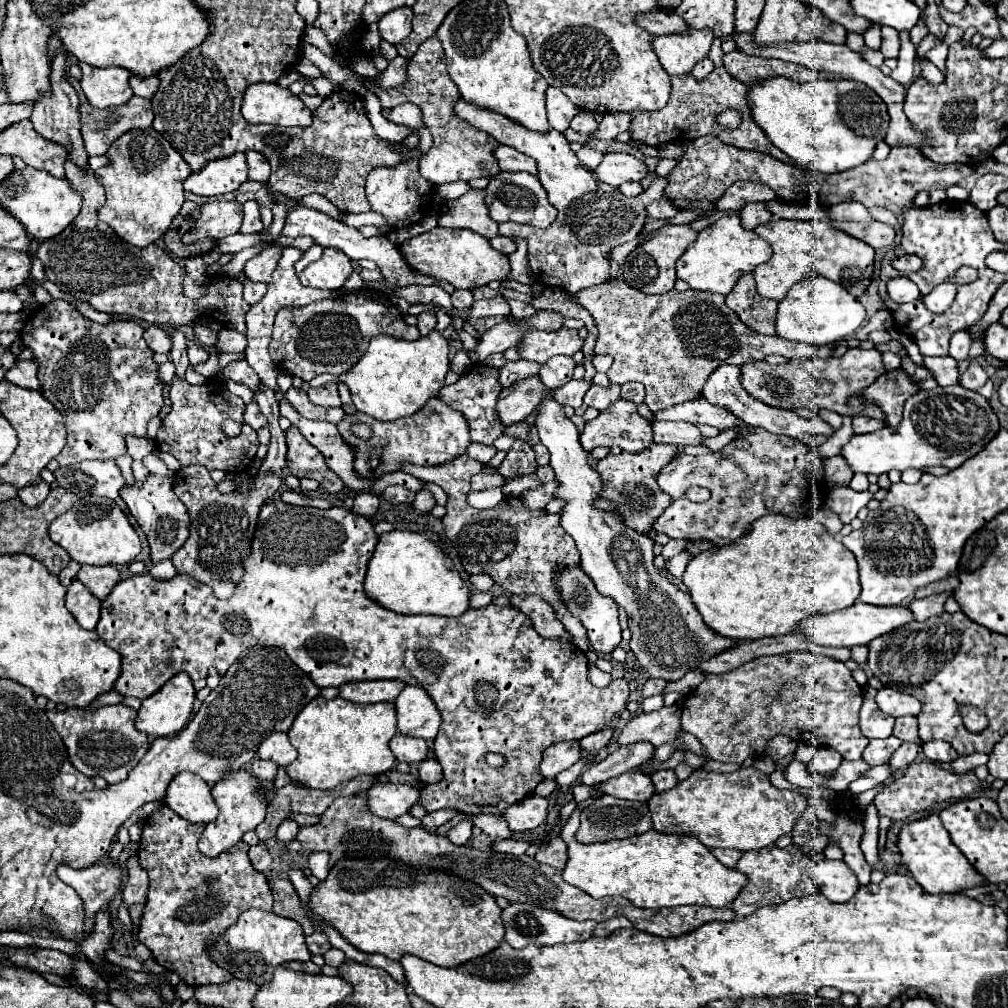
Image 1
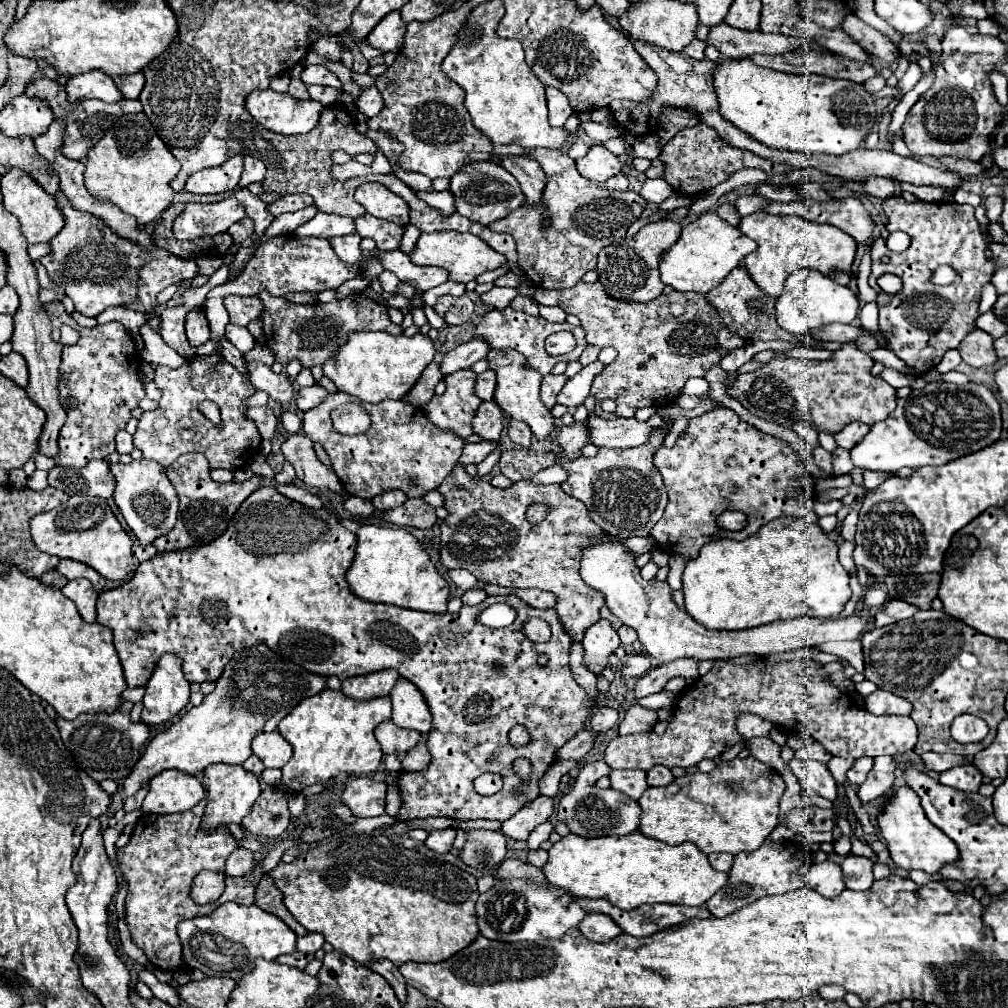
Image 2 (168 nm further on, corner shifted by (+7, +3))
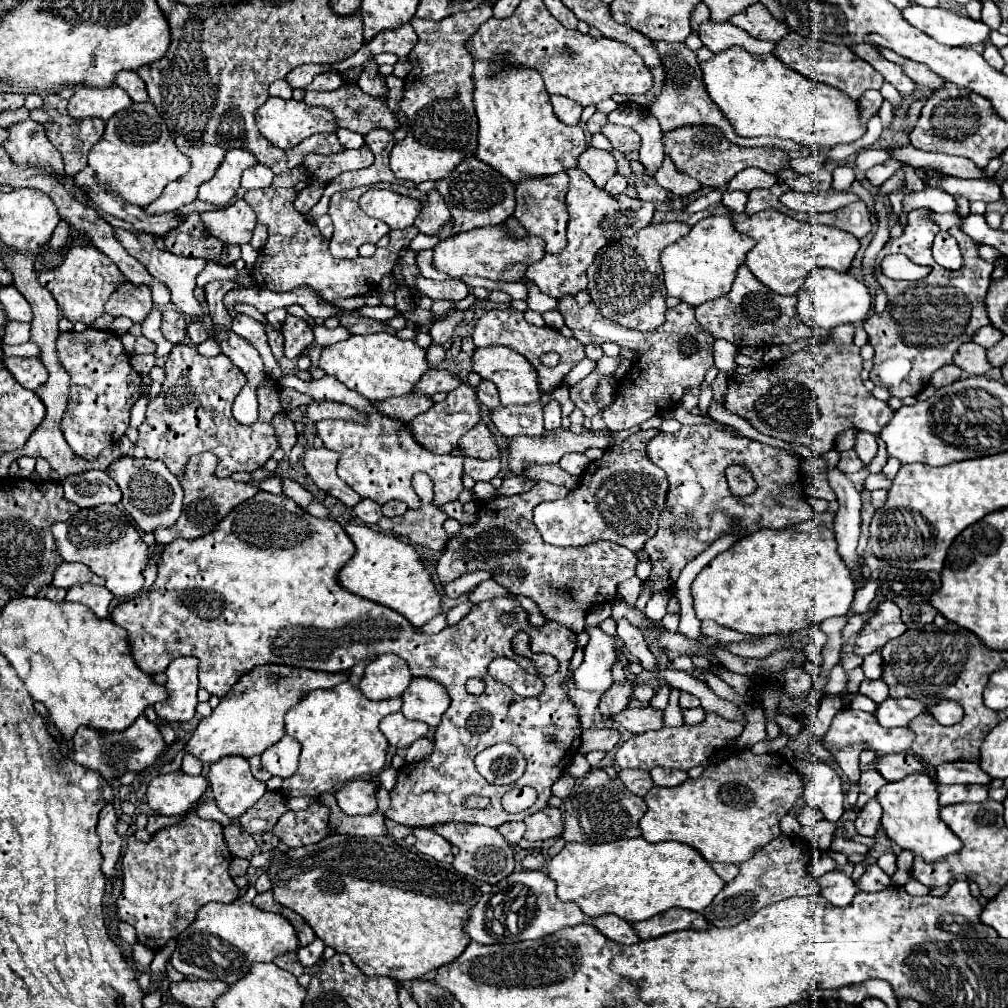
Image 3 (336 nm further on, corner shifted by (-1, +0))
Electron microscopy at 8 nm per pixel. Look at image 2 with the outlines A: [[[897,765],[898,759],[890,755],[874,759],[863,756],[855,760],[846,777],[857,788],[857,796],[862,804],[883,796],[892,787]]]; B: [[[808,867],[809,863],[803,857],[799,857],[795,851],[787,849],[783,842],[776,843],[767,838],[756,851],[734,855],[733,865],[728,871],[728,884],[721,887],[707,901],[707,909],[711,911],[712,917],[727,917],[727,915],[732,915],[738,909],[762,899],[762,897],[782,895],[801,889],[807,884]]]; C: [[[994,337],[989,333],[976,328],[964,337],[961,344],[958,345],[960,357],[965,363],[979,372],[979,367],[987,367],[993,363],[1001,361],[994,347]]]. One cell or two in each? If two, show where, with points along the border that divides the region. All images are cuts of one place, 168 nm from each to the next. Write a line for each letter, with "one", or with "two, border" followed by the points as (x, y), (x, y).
A: two, border (874, 759), (865, 780), (856, 787)
B: one
C: one

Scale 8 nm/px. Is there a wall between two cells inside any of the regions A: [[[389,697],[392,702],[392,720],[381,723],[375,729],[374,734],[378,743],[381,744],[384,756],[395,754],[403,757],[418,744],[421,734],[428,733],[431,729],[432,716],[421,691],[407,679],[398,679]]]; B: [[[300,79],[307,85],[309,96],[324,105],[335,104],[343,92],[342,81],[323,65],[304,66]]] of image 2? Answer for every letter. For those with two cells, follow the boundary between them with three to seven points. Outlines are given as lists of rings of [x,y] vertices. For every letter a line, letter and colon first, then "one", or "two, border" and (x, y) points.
A: two, border (391, 720), (398, 726), (414, 729), (420, 734)
B: two, border (307, 85), (309, 83), (322, 84), (341, 90)

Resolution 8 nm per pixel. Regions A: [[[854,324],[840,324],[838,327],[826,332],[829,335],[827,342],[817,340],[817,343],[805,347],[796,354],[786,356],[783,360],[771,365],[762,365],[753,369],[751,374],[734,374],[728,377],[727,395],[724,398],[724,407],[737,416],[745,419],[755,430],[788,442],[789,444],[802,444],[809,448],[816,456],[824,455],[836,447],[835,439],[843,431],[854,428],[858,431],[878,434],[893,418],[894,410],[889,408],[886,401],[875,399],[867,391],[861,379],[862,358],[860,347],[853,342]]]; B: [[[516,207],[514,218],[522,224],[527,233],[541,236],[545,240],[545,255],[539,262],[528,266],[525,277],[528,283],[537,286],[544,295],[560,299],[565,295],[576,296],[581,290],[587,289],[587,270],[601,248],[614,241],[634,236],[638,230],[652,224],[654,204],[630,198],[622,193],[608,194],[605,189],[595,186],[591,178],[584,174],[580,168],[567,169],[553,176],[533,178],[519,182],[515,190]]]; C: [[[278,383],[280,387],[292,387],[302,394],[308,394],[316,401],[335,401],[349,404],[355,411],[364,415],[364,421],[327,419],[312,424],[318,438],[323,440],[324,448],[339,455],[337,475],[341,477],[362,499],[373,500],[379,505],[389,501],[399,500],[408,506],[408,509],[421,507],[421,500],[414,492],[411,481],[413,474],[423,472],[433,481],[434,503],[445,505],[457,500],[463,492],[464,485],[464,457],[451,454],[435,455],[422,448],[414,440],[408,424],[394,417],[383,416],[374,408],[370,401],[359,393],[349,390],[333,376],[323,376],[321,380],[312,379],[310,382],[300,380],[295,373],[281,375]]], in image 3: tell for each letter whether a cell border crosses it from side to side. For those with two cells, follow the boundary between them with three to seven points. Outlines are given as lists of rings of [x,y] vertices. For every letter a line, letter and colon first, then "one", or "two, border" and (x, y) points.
A: one
B: two, border (567, 171), (567, 243), (558, 253), (545, 253)
C: one

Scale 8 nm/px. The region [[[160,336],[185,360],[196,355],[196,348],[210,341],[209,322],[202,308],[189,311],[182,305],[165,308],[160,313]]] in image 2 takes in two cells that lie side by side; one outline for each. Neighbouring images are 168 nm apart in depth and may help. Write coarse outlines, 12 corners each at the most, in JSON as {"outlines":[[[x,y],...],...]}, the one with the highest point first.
{"outlines":[[[189,307],[160,313],[160,336],[185,360],[196,355],[186,337]],[[202,308],[185,316],[192,347],[210,341],[209,322]]]}

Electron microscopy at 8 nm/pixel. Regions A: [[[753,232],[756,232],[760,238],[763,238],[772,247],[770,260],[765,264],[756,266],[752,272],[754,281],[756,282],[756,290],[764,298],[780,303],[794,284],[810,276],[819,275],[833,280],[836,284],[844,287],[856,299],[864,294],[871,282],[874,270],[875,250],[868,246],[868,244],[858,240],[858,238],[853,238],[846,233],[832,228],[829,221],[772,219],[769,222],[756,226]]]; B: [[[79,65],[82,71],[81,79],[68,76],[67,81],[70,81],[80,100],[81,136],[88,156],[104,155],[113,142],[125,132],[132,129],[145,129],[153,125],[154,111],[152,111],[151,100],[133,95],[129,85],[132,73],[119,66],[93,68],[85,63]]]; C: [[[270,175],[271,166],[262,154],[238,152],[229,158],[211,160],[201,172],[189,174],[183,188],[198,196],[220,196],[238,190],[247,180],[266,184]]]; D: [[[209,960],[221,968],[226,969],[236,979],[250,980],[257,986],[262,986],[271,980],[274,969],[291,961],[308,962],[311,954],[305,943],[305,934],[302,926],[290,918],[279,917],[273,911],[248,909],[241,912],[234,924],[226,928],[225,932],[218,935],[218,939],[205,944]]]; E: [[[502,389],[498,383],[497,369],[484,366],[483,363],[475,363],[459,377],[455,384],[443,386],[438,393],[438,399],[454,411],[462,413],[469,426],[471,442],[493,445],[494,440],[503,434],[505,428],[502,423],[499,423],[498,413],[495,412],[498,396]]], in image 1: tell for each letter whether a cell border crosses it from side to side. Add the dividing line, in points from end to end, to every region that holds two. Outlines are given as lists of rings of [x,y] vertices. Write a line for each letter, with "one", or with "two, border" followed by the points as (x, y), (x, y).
A: one
B: two, border (79, 80), (80, 89), (95, 107), (119, 105), (133, 95)
C: two, border (245, 152), (247, 166), (248, 179)
D: one
E: one

